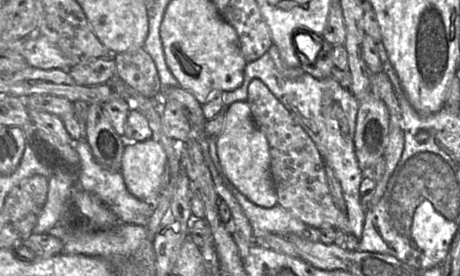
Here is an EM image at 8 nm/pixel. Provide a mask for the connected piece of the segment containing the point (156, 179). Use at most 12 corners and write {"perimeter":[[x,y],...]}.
{"perimeter":[[153,138],[126,142],[127,190],[154,207],[167,156]]}

